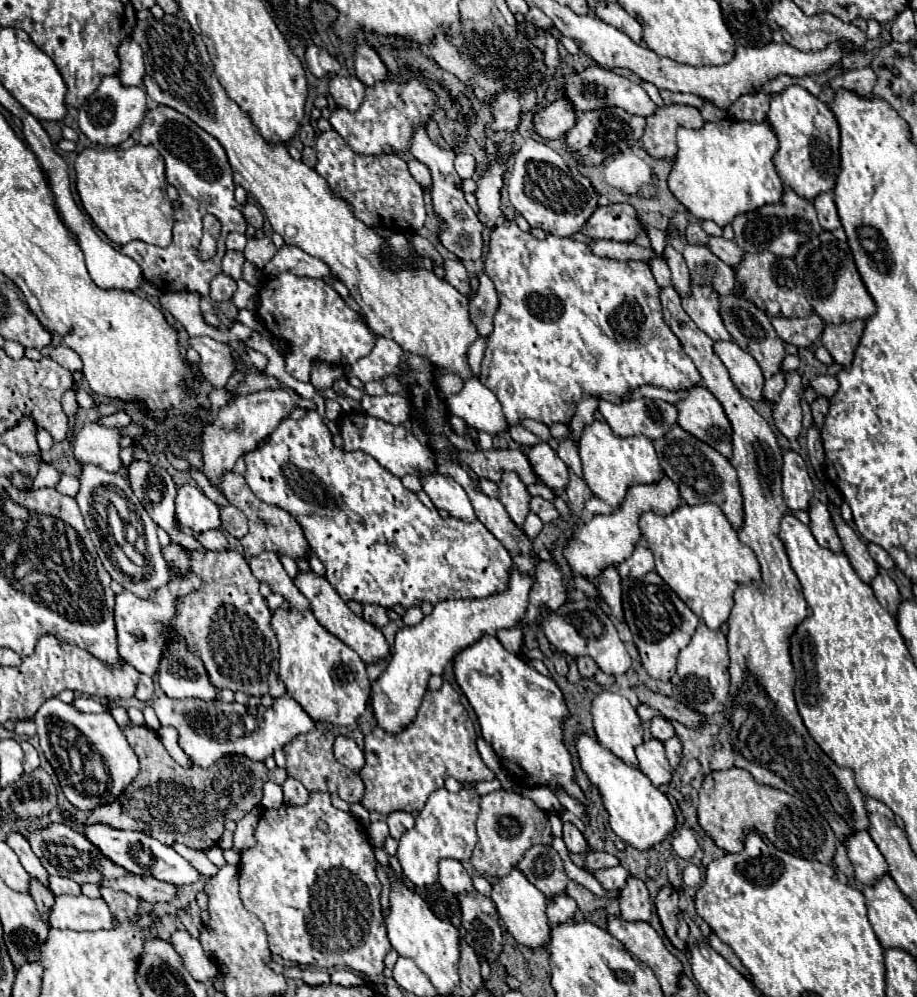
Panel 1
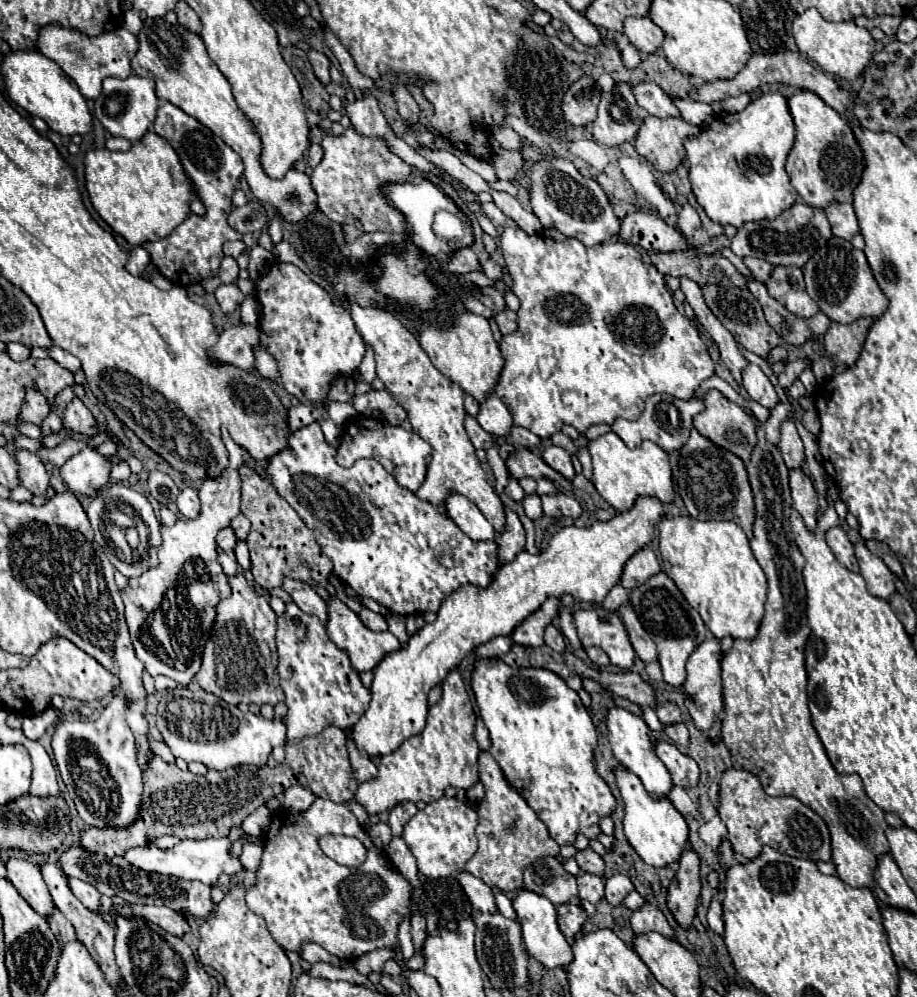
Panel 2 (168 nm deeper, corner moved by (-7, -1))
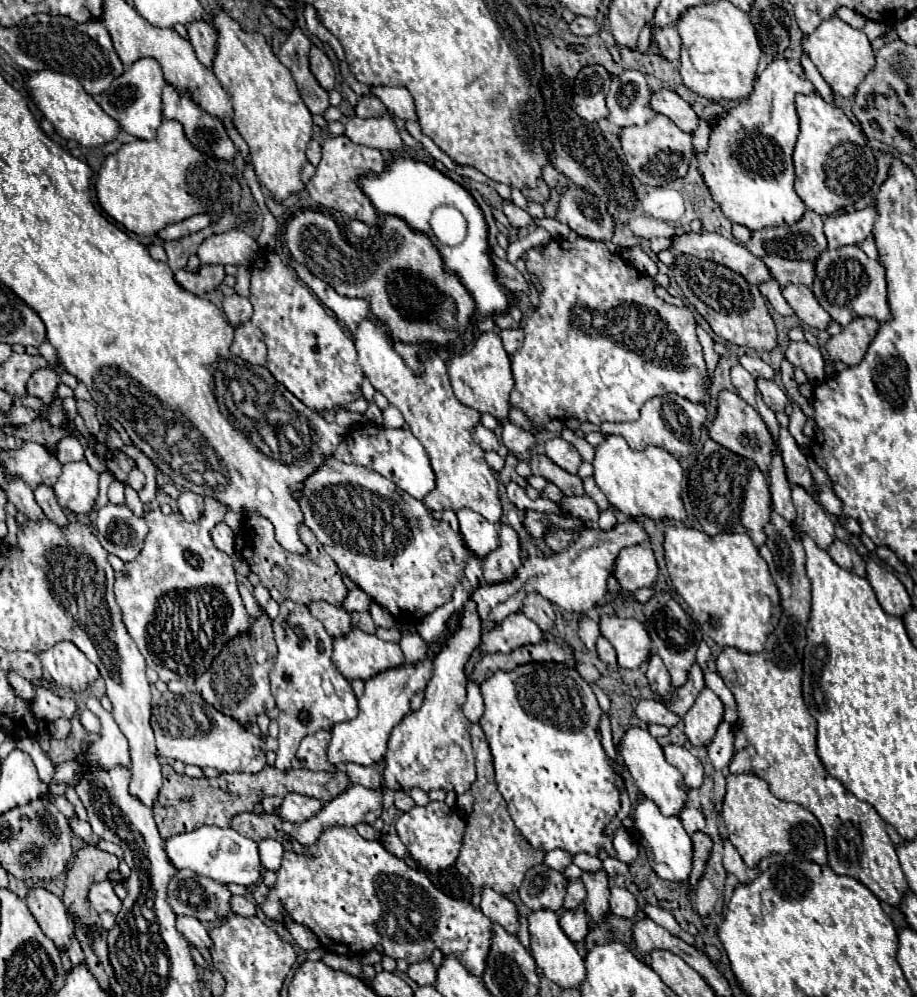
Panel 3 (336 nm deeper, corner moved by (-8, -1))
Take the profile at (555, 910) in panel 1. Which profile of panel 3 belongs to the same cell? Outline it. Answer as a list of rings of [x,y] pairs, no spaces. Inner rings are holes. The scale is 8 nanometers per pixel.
[[[565,910],[559,918],[559,924],[563,932],[569,936],[571,942],[583,942],[587,932],[589,932],[589,918],[583,910]]]

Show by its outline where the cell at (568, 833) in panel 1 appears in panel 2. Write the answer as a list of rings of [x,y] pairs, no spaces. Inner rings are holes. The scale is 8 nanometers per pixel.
[[[590,846],[584,850],[576,852],[576,862],[584,872],[592,872],[592,874],[604,874],[604,862],[600,858],[600,854],[596,854]]]

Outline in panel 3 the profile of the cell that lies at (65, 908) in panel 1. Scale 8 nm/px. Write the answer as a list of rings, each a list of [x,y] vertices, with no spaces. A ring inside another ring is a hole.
[[[177,916],[177,930],[197,948],[207,948],[207,950],[213,948],[209,932],[203,928],[203,924],[197,918]]]

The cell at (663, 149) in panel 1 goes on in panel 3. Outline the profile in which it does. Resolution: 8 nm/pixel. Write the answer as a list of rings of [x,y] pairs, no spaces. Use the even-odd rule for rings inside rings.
[[[655,114],[645,126],[625,126],[621,128],[621,148],[627,158],[627,164],[631,172],[649,186],[663,186],[675,178],[681,178],[687,174],[689,160],[693,156],[691,136],[681,132],[667,116]]]

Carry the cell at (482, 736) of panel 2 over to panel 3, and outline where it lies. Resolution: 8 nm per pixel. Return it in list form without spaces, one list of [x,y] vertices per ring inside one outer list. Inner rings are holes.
[[[473,682],[467,686],[467,702],[463,704],[463,714],[473,724],[479,722],[479,718],[483,716],[483,698],[481,698],[479,686]]]

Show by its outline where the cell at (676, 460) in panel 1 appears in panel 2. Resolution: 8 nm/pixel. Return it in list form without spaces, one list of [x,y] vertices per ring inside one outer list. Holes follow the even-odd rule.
[[[696,430],[690,432],[688,442],[678,452],[678,490],[690,516],[698,520],[732,520],[748,538],[752,538],[754,500],[744,462],[732,452],[700,436]]]

